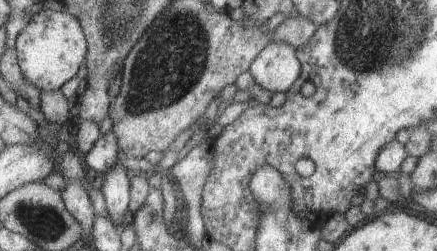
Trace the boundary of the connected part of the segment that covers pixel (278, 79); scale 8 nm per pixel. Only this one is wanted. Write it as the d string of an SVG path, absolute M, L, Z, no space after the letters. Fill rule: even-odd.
M270 42L248 70L268 92L287 92L302 72L296 49L286 42Z

